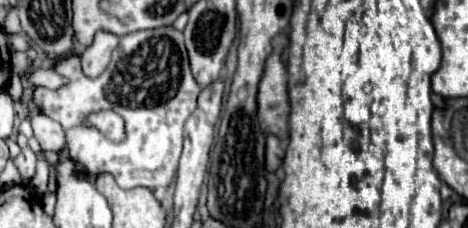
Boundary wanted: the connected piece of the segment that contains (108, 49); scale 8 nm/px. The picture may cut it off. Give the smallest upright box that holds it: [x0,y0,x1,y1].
[81,31,119,77]

